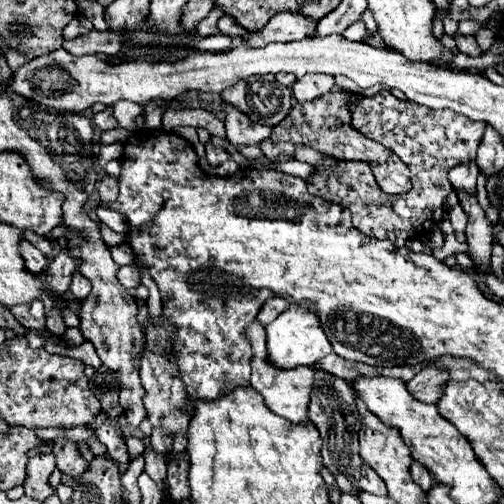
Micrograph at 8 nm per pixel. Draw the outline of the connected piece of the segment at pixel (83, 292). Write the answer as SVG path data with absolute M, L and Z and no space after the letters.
M75 272L75 274L73 274L73 282L71 282L71 286L69 286L69 292L71 292L77 300L83 300L83 298L87 298L87 294L91 292L91 284L89 284L89 280L87 280L81 272Z

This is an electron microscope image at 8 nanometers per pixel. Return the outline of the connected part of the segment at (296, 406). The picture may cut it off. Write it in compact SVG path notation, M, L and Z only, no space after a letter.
M253 320L245 328L245 338L249 340L253 348L251 358L251 386L265 398L265 404L271 412L291 420L291 422L303 422L307 418L307 406L309 406L309 394L313 386L313 370L307 366L297 366L291 370L277 368L267 358L267 344L265 344L265 326L259 320Z

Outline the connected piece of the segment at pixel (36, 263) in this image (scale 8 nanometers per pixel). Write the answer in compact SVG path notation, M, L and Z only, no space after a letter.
M21 240L19 242L19 252L21 252L21 256L23 256L23 260L25 260L25 266L27 266L27 270L29 272L45 272L45 268L47 268L47 258L41 254L41 250L37 250L29 240Z

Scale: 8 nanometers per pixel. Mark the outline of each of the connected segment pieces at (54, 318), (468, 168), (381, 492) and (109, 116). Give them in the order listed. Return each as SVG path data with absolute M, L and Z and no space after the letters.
M55 308L47 314L47 330L55 336L63 336L63 332L67 330L67 326L63 324L63 318L59 316L59 312Z
M469 162L469 164L459 164L459 166L453 166L449 170L449 182L455 190L463 190L463 192L469 192L469 194L475 194L475 180L477 180L477 174L479 174L479 168L475 162Z
M365 466L365 474L355 480L355 486L363 492L369 492L369 494L377 494L377 496L387 496L387 488L385 488L385 482L369 468Z
M107 106L107 110L95 114L93 118L93 124L99 128L99 130L115 130L119 126L119 122L113 118L113 112L111 112L111 106Z

